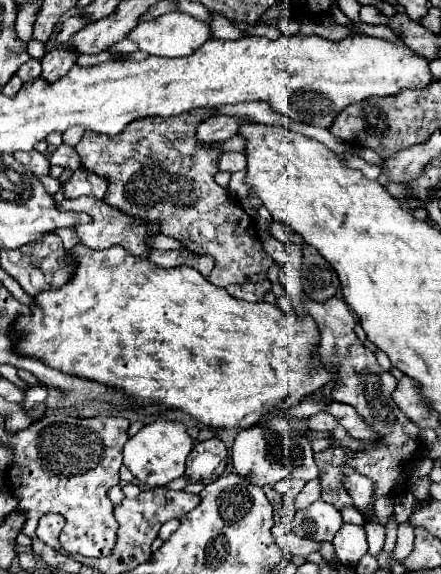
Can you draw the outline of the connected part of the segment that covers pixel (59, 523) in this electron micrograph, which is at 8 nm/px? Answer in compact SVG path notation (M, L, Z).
M45 515L45 517L39 521L39 527L37 527L37 537L39 537L45 545L53 547L55 551L65 553L65 551L61 549L59 539L57 539L57 535L59 535L61 527L63 527L63 519L61 519L61 517L57 517L57 515Z

